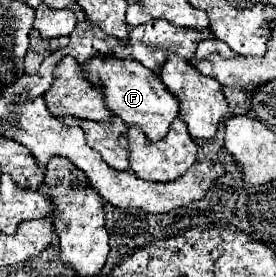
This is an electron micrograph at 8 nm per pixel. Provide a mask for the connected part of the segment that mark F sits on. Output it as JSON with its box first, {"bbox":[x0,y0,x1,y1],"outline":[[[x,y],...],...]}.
{"bbox":[82,57,178,141],"outline":[[[96,57],[82,63],[86,77],[92,83],[100,83],[104,87],[104,99],[112,113],[118,115],[126,125],[140,125],[150,141],[158,141],[170,129],[170,123],[178,117],[178,101],[164,87],[160,75],[138,61],[130,59],[114,59],[114,57]]]}

